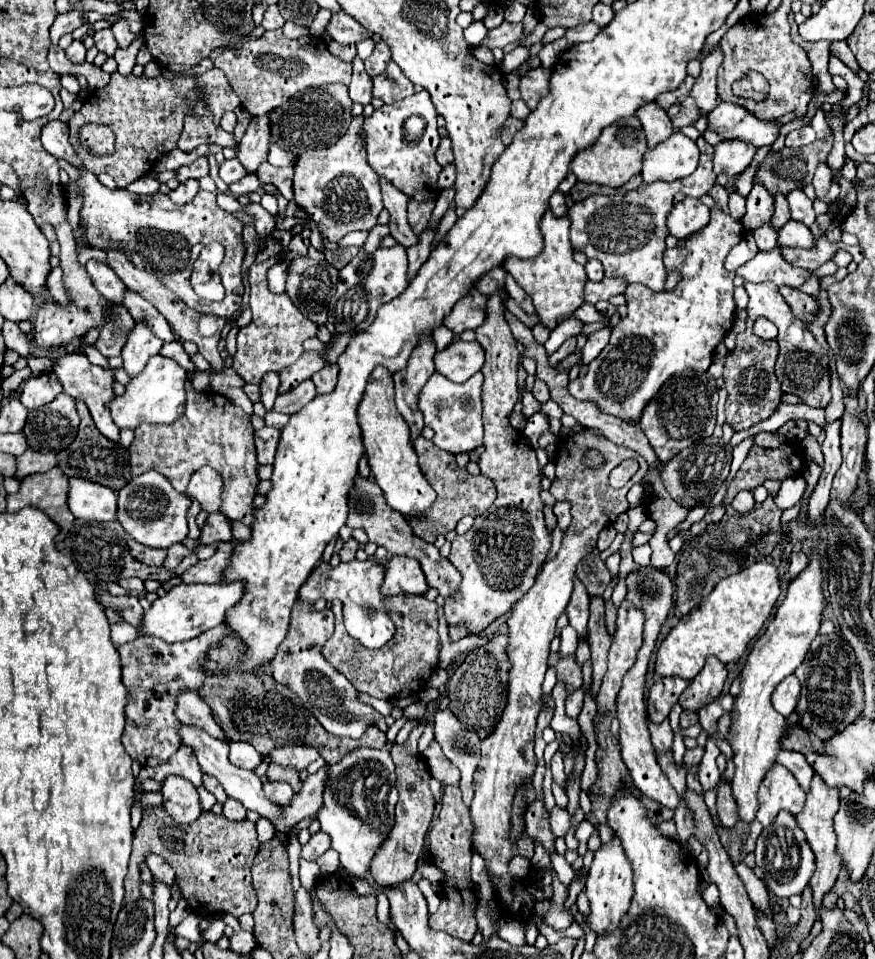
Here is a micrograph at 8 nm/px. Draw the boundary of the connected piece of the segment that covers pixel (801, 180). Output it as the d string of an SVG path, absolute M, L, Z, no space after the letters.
M833 136L823 140L815 140L809 146L801 148L783 148L779 152L771 152L761 162L755 184L763 184L771 196L783 194L787 196L791 190L801 190L801 186L813 180L817 164L827 160L831 150Z

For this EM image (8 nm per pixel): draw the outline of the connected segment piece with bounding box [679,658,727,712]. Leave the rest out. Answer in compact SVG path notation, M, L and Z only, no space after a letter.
M707 658L703 670L689 682L685 692L679 696L679 704L691 712L701 710L705 704L709 704L721 694L725 678L727 678L725 664L719 662L717 658Z

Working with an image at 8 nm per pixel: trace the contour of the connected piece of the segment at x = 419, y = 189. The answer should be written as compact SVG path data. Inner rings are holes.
M417 92L401 102L383 104L363 122L365 132L365 148L367 162L375 170L377 176L383 176L387 182L397 186L403 194L407 194L415 202L427 202L439 198L441 190L437 186L439 174L443 170L435 160L437 146L441 142L437 134L437 110L429 98L429 94ZM415 116L415 138L405 138L405 120Z

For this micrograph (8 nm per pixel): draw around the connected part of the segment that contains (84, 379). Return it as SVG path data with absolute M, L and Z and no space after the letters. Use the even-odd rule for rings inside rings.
M73 352L73 354L63 354L59 358L55 358L55 364L53 364L53 372L57 374L57 378L61 380L63 384L63 390L65 394L69 394L71 398L77 398L81 402L87 404L89 412L91 412L91 418L95 422L95 428L111 442L117 442L119 440L119 428L115 426L111 414L109 414L109 398L113 398L113 374L111 370L103 370L99 366L93 366L87 356L79 354L79 352Z

